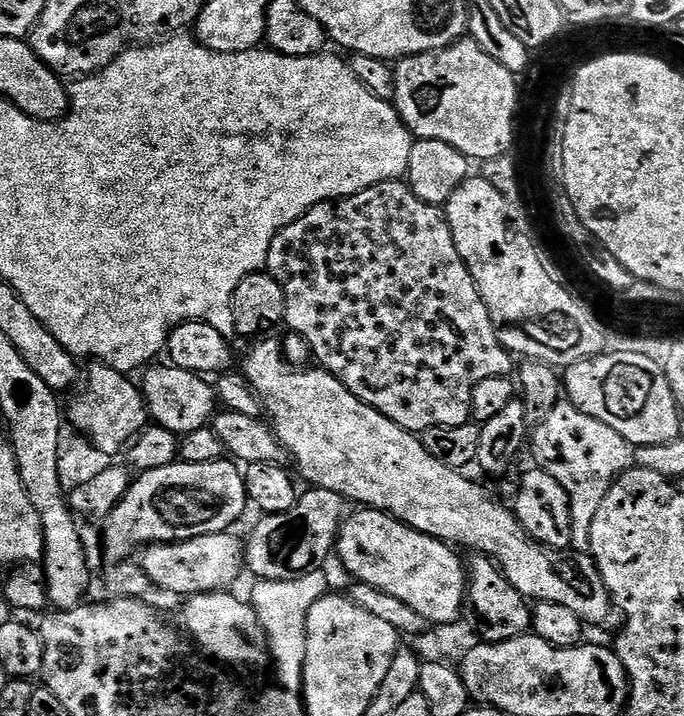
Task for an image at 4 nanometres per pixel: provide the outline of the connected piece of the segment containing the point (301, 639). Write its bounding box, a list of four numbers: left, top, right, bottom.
[250,570,329,696]

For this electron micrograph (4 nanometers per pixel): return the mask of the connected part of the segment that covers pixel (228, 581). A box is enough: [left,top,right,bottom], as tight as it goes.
[138,531,246,598]

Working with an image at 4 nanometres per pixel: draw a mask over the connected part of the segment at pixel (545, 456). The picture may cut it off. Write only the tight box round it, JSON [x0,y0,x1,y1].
[530,400,622,553]

